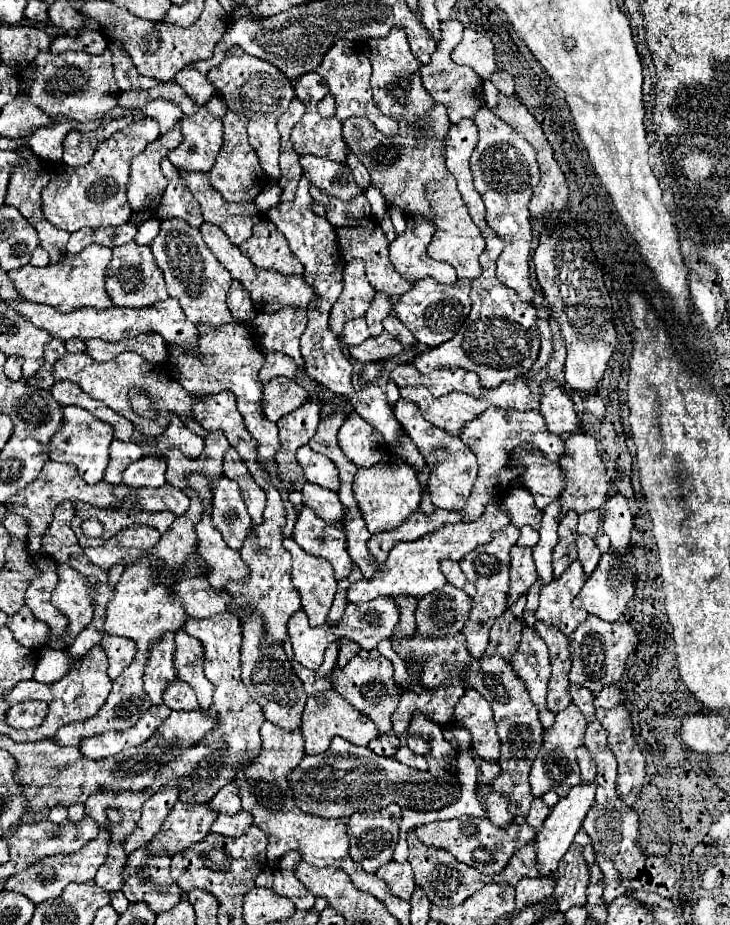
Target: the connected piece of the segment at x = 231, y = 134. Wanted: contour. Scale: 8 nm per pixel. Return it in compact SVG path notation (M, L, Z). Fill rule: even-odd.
M228 111L222 117L222 123L224 123L224 145L210 171L210 183L214 189L218 189L222 193L222 197L226 201L250 201L252 203L256 199L256 195L268 185L268 177L264 175L264 171L258 163L258 157L248 143L248 135L246 135L248 119L244 115Z

